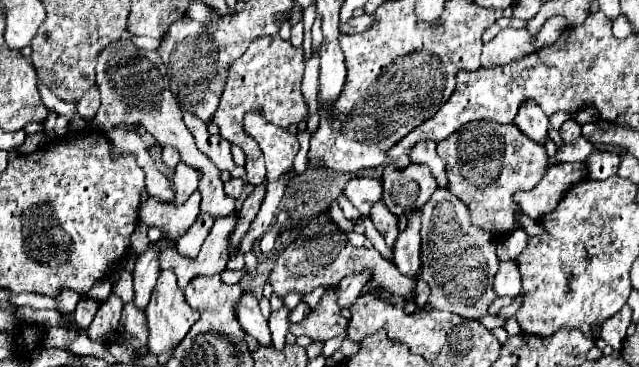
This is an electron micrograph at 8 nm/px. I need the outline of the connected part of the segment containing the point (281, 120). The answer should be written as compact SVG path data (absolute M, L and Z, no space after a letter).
M266 35L252 41L246 53L230 67L228 83L212 121L218 125L224 139L228 139L232 145L238 145L246 153L246 181L252 185L266 181L266 167L256 139L244 131L244 115L248 111L260 111L260 115L276 127L290 127L308 121L308 103L300 89L304 67L302 46L294 47L290 41L284 41L278 35Z

